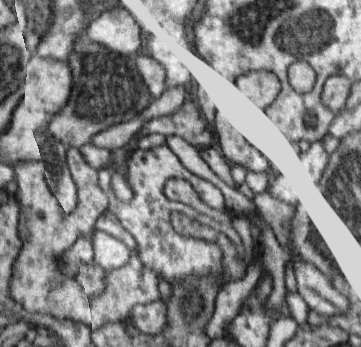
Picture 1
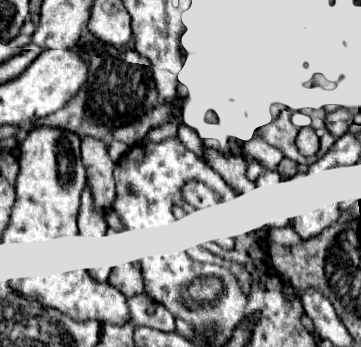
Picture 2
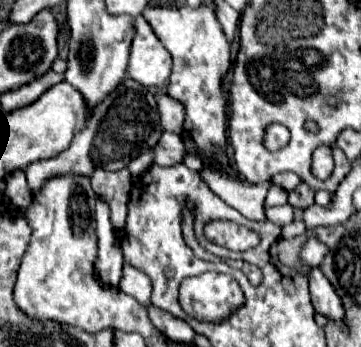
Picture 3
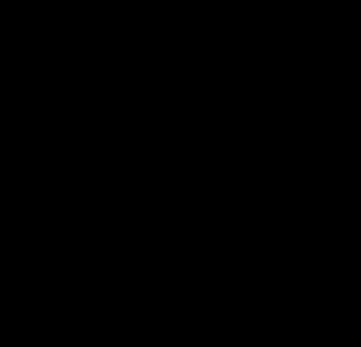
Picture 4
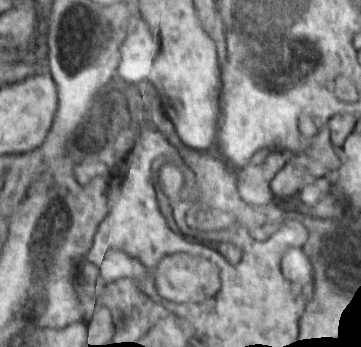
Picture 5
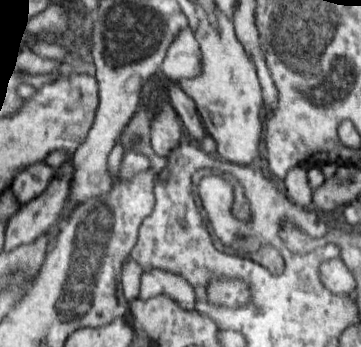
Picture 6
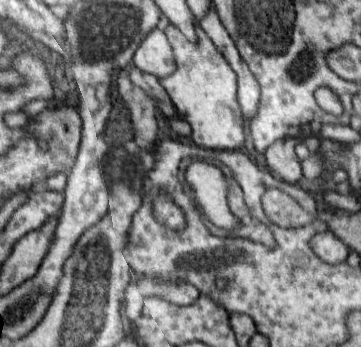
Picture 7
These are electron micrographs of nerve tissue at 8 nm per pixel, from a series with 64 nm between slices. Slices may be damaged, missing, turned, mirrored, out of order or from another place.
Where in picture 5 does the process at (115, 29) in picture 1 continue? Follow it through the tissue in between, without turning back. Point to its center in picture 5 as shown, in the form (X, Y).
(139, 57)

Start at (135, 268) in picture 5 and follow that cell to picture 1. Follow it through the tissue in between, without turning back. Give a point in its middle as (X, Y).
(110, 254)

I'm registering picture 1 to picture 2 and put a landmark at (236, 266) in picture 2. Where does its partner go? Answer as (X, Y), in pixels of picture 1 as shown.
(223, 233)

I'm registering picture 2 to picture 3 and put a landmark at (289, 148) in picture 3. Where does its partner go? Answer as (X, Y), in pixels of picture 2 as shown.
(277, 120)

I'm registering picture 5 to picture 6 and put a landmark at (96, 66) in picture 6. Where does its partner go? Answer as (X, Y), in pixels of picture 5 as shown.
(52, 69)

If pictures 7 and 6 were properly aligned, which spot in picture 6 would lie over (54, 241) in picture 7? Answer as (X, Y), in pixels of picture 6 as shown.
(56, 214)

